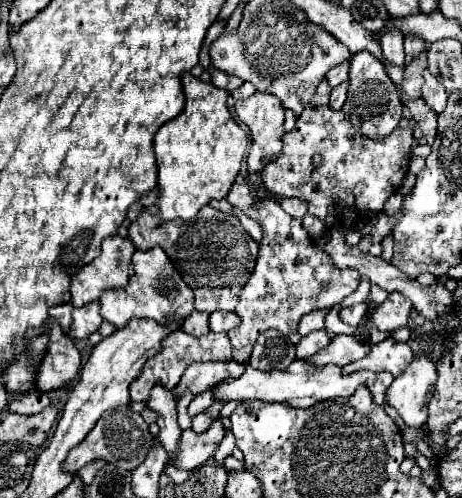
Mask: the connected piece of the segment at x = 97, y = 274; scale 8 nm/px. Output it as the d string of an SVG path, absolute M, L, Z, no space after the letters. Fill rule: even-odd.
M111 235L103 239L101 255L85 265L71 283L73 307L83 307L101 297L101 291L113 287L127 287L129 283L129 261L135 251L135 245L129 237Z

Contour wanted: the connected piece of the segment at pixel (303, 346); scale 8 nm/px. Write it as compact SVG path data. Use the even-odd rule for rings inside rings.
M323 329L319 331L311 331L309 335L305 335L299 345L297 345L297 357L299 359L307 359L307 357L313 357L317 351L321 351L323 347L329 345L329 337Z

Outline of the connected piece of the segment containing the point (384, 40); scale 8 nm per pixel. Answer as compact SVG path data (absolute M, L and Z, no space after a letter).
M387 31L381 35L381 47L383 47L383 57L391 65L405 67L405 51L403 51L403 35L399 31Z

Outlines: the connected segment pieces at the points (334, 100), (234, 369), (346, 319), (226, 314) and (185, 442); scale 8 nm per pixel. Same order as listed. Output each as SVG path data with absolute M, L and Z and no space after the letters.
M345 81L345 83L341 83L339 87L335 87L335 89L331 91L331 107L333 107L333 109L341 109L341 107L343 107L345 95L347 95L347 87L349 87L349 83Z
M227 361L227 363L193 363L187 367L183 373L179 385L171 391L175 399L183 397L185 391L191 391L193 395L199 395L207 391L209 387L215 387L217 383L229 379L229 377L239 377L243 373L243 363L237 361Z
M357 303L357 305L351 305L351 307L345 307L339 311L339 317L343 323L349 323L353 327L359 325L359 321L367 315L367 303Z
M215 311L211 313L211 319L209 319L209 329L211 331L231 331L235 329L237 325L241 323L239 315L233 313L233 311Z
M221 417L215 419L211 423L211 427L201 435L193 433L191 429L183 431L183 439L179 445L179 463L175 463L175 467L195 469L195 467L207 463L209 457L219 447L223 437L225 437L225 425L223 425Z

